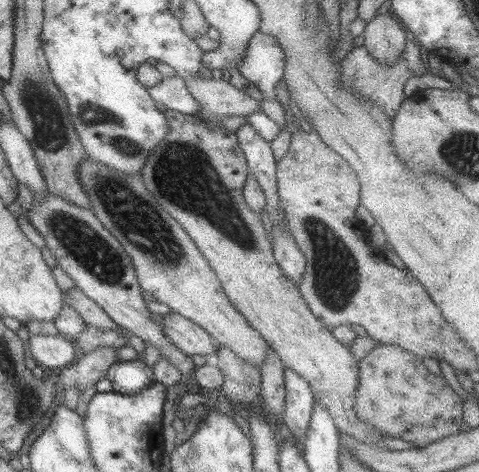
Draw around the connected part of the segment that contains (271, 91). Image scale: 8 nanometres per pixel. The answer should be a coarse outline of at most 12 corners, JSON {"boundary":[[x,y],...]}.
{"boundary":[[258,30],[237,69],[275,100],[285,54],[275,38]]}

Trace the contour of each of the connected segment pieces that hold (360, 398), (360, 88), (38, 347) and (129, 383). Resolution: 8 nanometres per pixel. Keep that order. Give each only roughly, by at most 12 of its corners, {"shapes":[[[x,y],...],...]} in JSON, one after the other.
{"shapes":[[[423,359],[360,361],[362,422],[412,445],[460,432],[463,398]],[[364,46],[341,60],[341,81],[392,120],[413,75],[402,56],[391,65]],[[58,335],[26,342],[43,368],[63,369],[74,360],[72,342]],[[143,359],[114,361],[106,376],[120,394],[154,382]]]}

